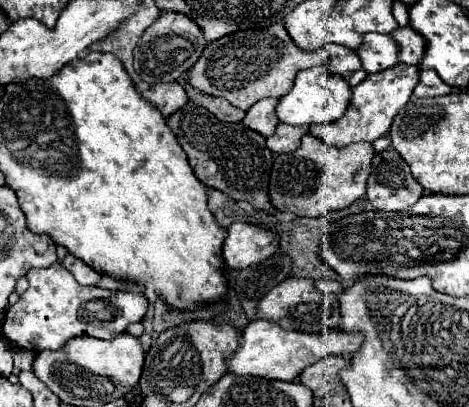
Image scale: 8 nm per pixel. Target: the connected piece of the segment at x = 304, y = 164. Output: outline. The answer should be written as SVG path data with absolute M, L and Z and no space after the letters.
M307 133L299 149L275 159L269 177L271 205L277 211L291 211L299 217L323 217L333 211L343 211L365 195L373 155L371 143L355 143L337 149Z

